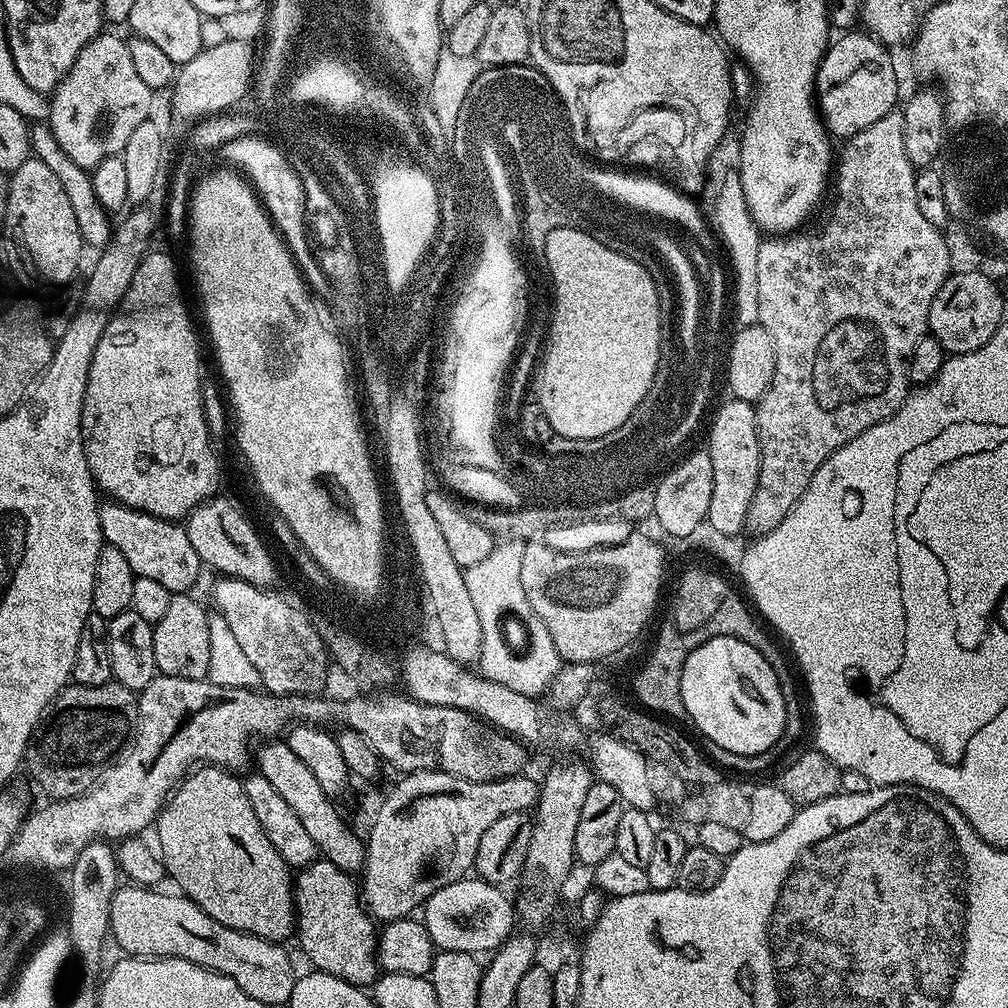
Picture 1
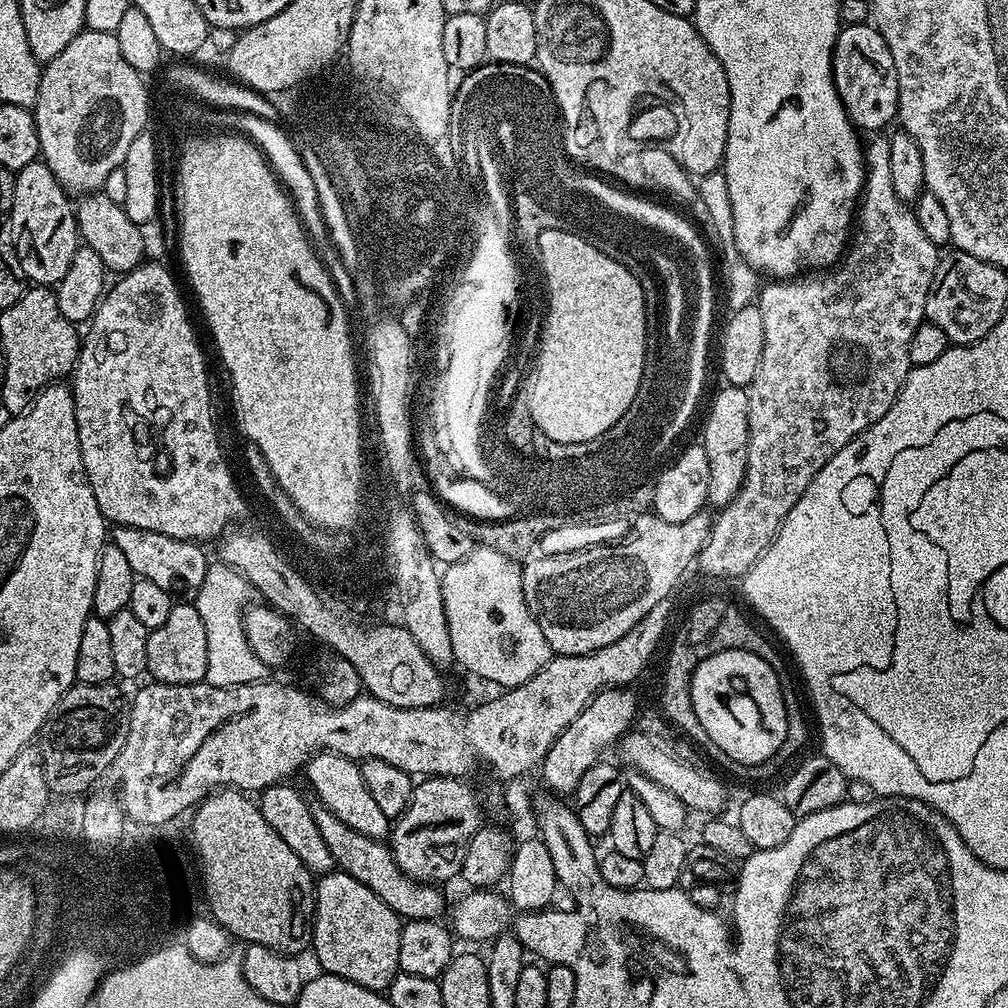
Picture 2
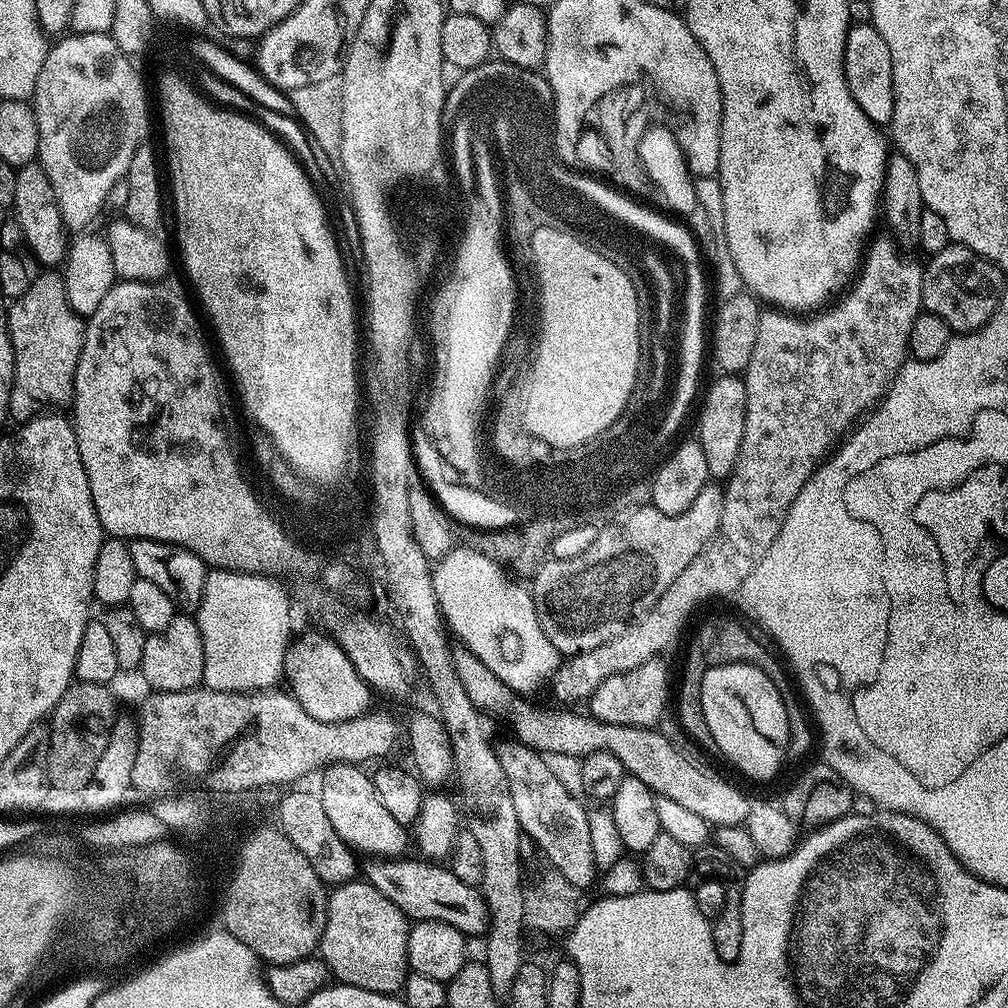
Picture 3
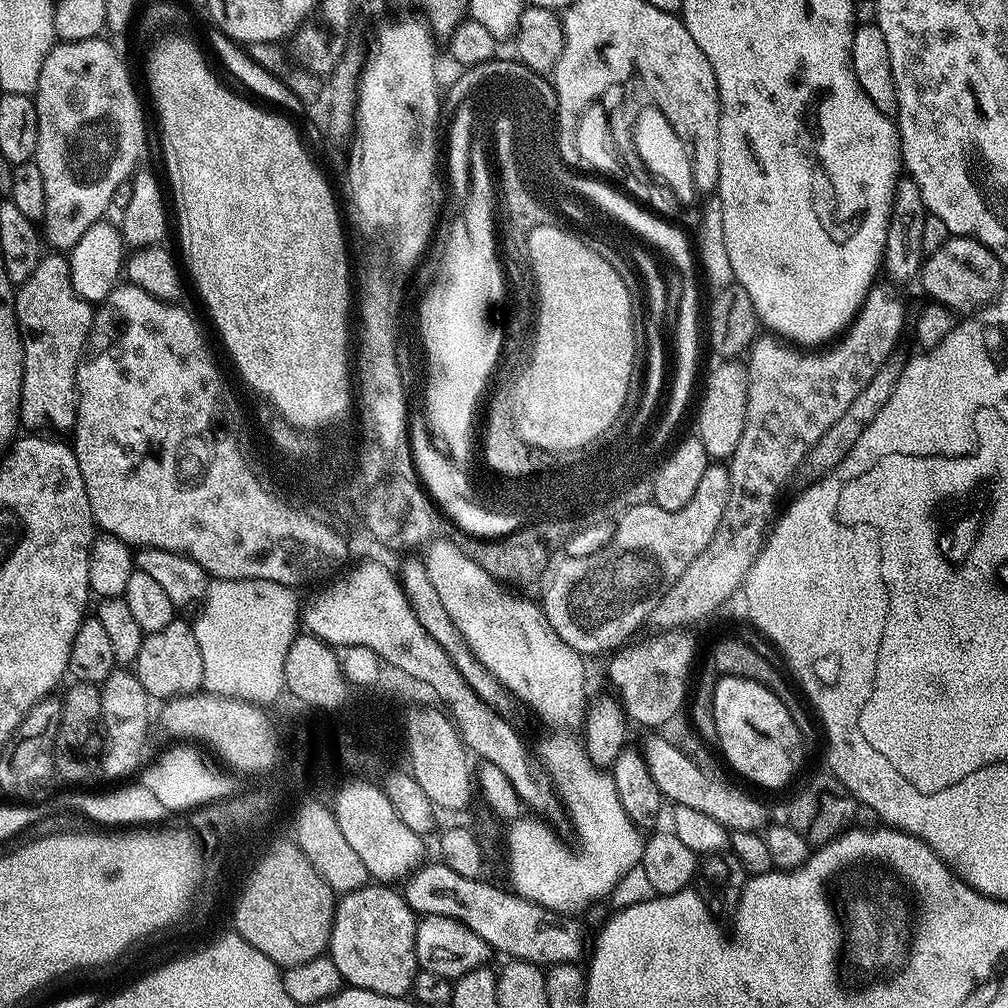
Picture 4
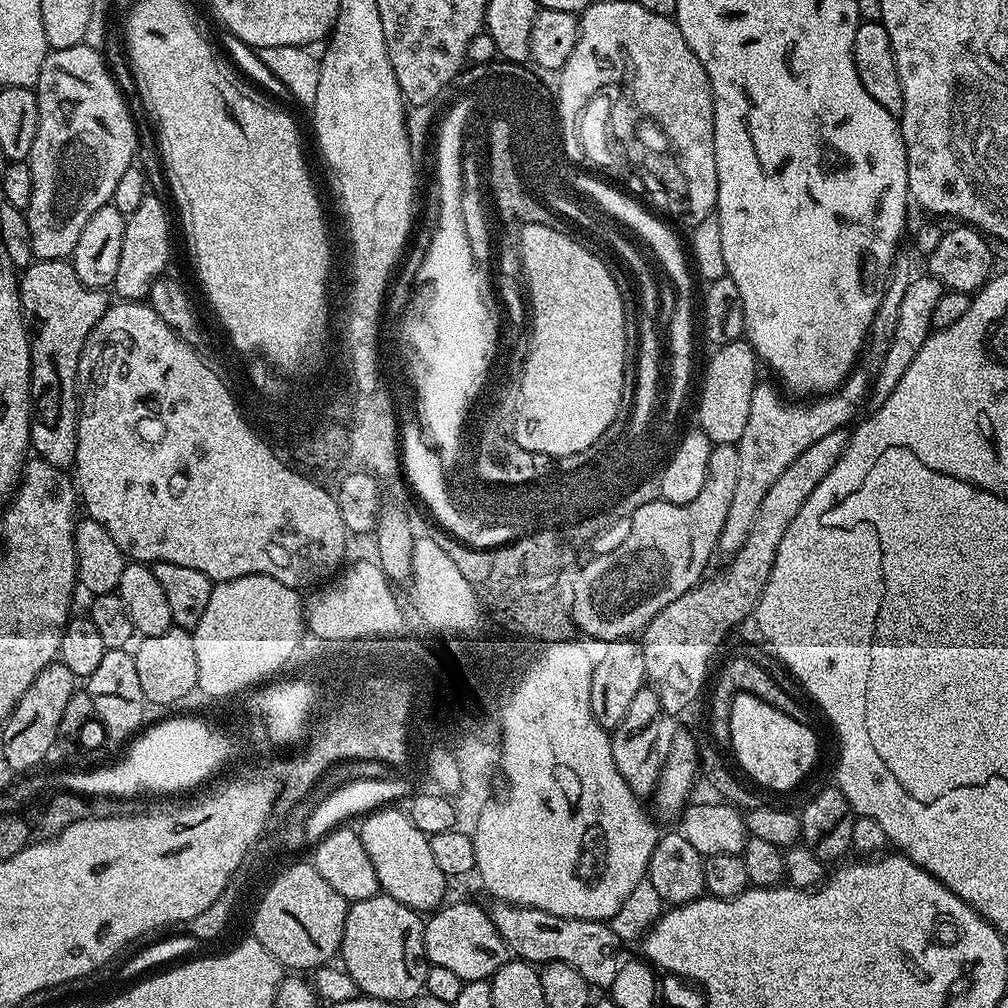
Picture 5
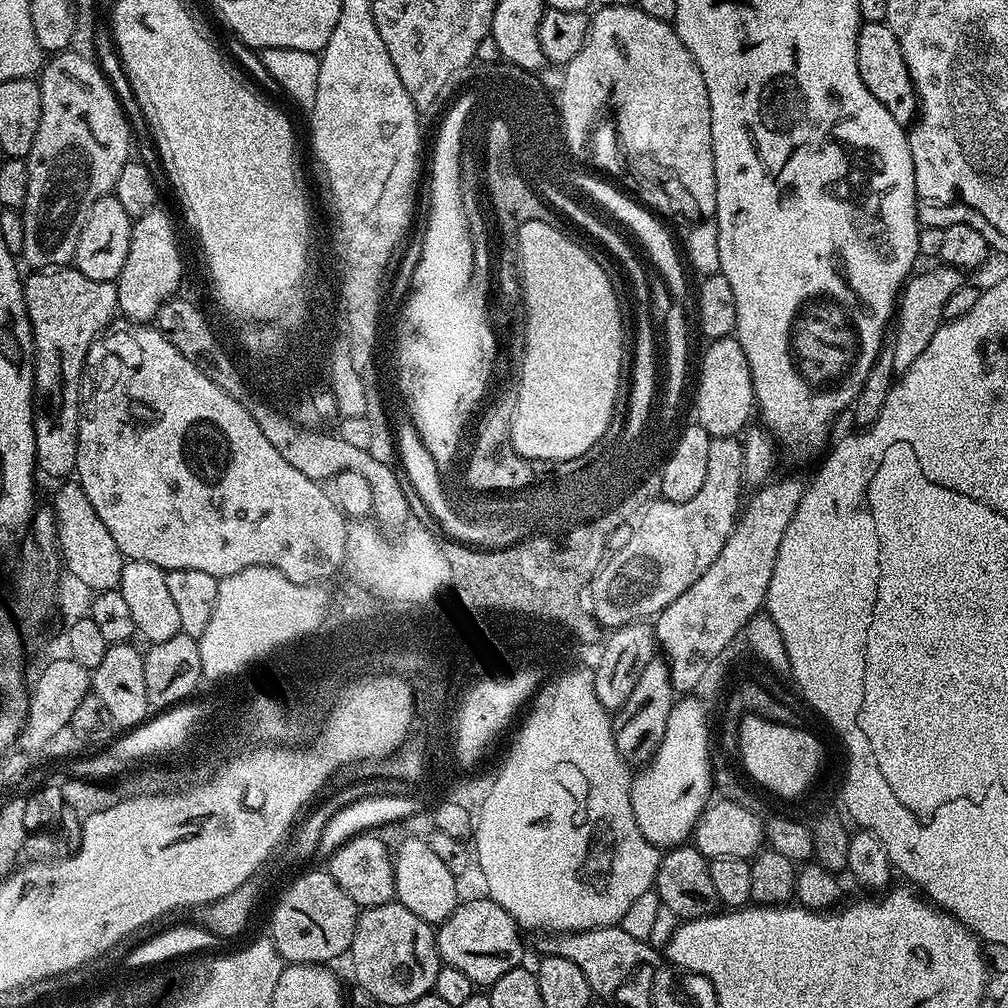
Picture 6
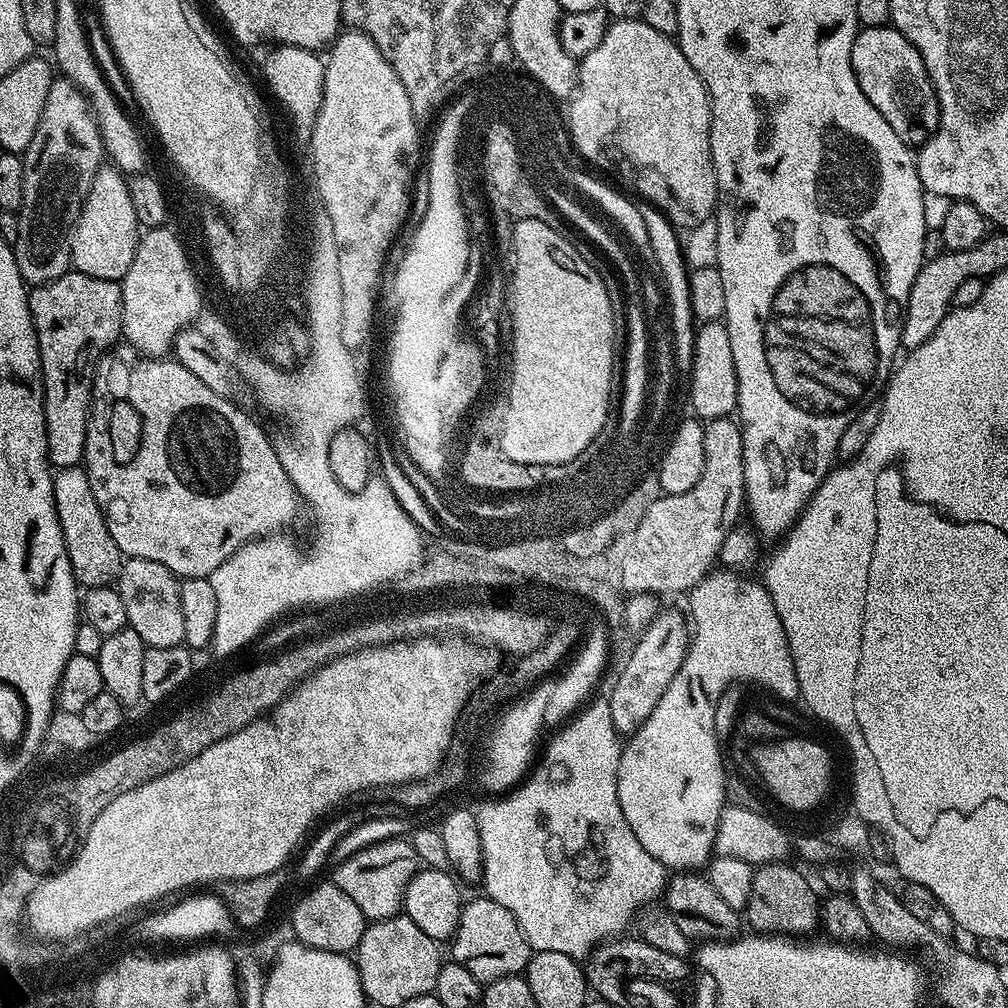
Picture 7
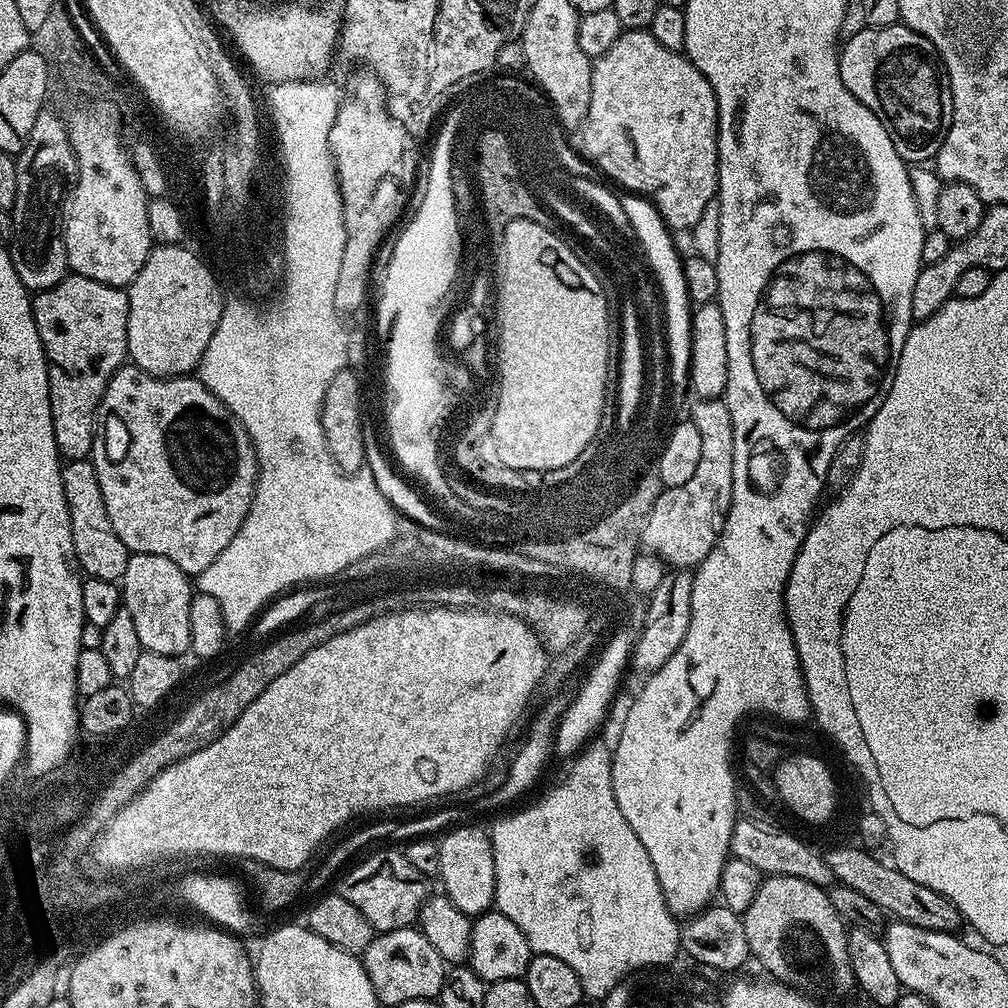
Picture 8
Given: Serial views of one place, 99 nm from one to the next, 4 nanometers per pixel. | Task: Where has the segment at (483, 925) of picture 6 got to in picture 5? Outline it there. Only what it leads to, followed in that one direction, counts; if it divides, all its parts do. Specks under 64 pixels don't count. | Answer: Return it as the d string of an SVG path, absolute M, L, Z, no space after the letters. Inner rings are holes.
M451 902L435 909L427 917L424 925L424 955L427 956L429 965L443 966L446 970L451 970L453 974L458 974L458 978L466 982L469 980L491 981L494 973L510 958L506 942L502 934L498 934L487 907L479 908L476 904L451 904Z

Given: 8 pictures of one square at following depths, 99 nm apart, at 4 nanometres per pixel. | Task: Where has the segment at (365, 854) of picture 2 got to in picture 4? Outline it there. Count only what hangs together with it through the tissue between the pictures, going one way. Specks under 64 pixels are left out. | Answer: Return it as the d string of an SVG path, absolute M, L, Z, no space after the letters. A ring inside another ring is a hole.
M428 862L407 877L404 886L402 895L413 912L421 917L454 918L470 926L493 953L501 952L504 958L551 966L575 964L584 952L584 932L576 921L579 919L525 900L507 887L487 884L484 878L462 878L462 874L450 870L450 866Z

